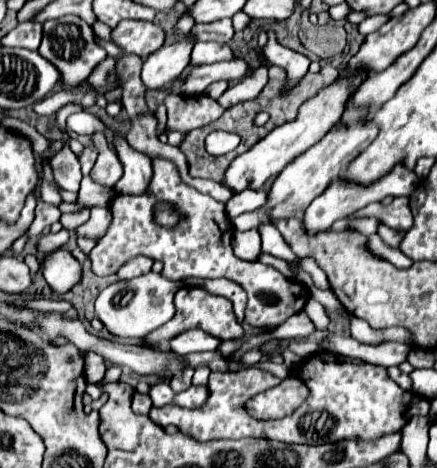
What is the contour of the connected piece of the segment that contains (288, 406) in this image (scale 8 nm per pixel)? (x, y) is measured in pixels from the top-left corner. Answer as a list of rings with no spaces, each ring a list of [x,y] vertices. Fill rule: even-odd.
[[[290,374],[278,386],[272,386],[270,390],[250,398],[246,402],[246,408],[254,418],[262,418],[262,420],[284,418],[286,414],[302,406],[306,398],[308,398],[306,384],[296,374]]]

